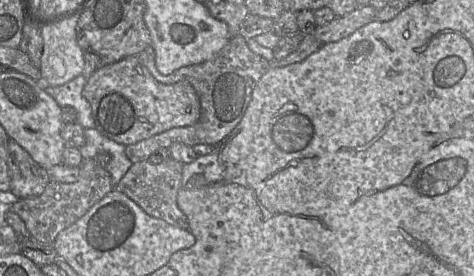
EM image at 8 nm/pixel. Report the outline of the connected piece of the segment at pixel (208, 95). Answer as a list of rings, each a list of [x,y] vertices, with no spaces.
[[[240,35],[231,37],[228,43],[210,60],[181,67],[169,75],[161,74],[155,65],[155,52],[151,45],[136,55],[152,76],[162,84],[188,82],[195,89],[201,105],[200,117],[193,125],[176,127],[125,147],[125,154],[132,163],[147,160],[160,148],[174,143],[189,146],[209,144],[216,146],[226,138],[242,119],[251,99],[252,91],[262,75],[271,68],[271,62],[255,54]]]

